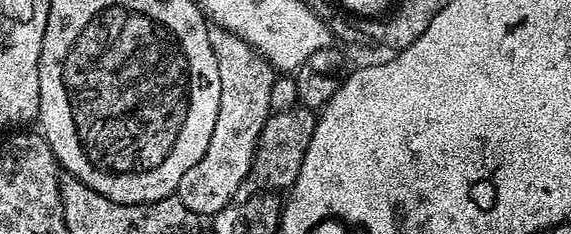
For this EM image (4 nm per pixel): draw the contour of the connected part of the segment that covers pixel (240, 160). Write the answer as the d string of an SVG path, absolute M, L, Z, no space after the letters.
M212 26L209 27L208 37L214 58L218 58L218 78L222 82L218 119L214 121L214 134L210 134L210 146L206 146L206 154L198 158L198 166L190 166L190 170L182 174L182 182L178 182L175 191L182 206L201 218L215 216L236 200L238 186L242 186L252 159L256 156L262 126L266 126L272 112L270 90L278 75L277 69L269 64L267 58L240 36Z

